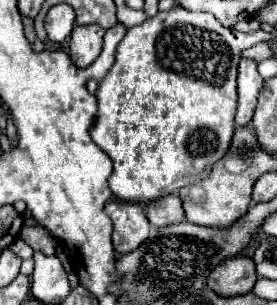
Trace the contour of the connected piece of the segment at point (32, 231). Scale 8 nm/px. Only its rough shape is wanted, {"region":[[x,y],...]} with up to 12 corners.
{"region":[[24,226],[18,238],[32,250],[52,256],[56,250],[50,232],[42,226]]}

